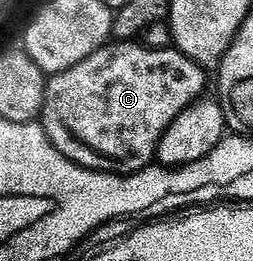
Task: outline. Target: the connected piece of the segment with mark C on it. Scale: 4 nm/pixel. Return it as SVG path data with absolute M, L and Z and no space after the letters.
M119 41L85 57L73 69L50 76L45 89L43 132L71 163L104 175L136 175L152 166L163 134L186 110L204 98L208 72L174 49L148 50L135 41Z

